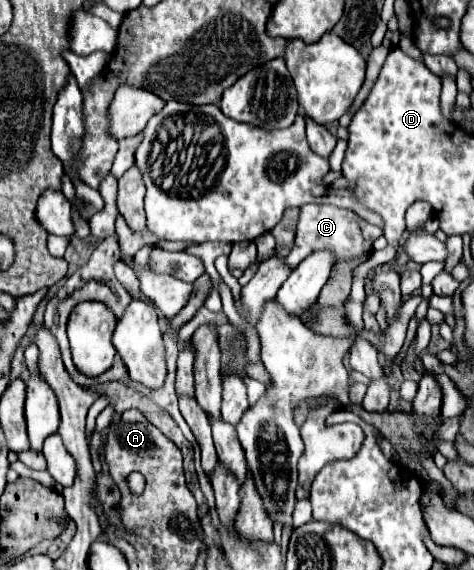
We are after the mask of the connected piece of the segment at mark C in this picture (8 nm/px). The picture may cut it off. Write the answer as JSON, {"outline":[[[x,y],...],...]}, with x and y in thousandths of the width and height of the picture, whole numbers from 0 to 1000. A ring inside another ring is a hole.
{"outline":[[[639,358],[631,365],[631,389],[627,389],[627,418],[614,446],[601,453],[601,460],[622,470],[639,453],[648,453],[660,439],[673,435],[698,435],[707,442],[707,453],[745,453],[762,449],[770,442],[787,439],[787,421],[800,418],[808,407],[804,400],[783,396],[762,379],[753,379],[745,368],[694,361],[694,358]]]}

